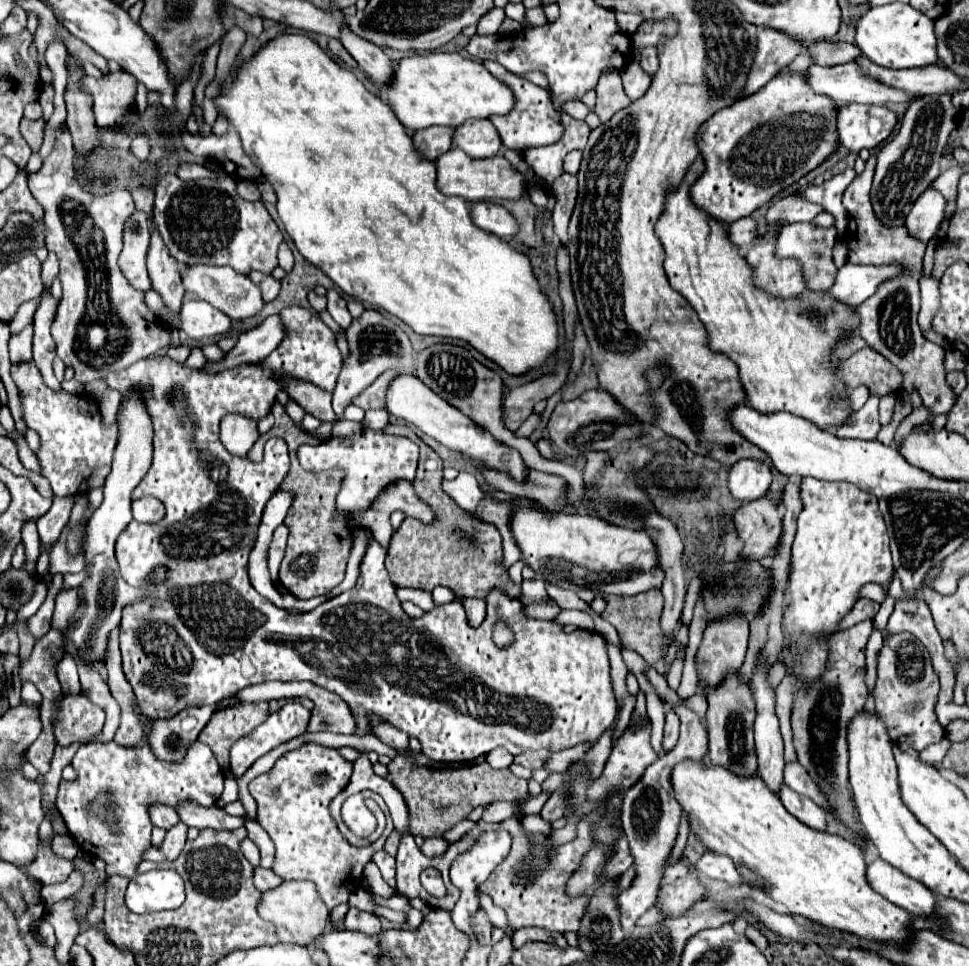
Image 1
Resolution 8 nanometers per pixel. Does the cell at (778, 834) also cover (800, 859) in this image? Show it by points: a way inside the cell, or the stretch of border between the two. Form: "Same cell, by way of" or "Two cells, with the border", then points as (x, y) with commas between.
Same cell, by way of (790, 846)

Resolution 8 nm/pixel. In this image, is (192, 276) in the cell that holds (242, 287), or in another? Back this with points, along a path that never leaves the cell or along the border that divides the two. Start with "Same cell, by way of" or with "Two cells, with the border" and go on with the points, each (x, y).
Same cell, by way of (215, 273)

